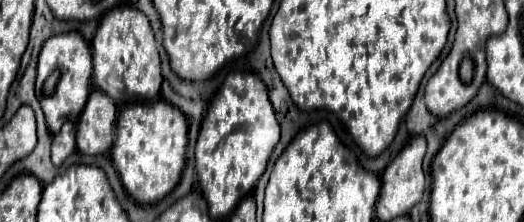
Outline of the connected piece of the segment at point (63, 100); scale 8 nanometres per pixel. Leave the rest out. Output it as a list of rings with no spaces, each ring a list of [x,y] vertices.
[[[63,33],[53,35],[45,41],[41,53],[39,53],[39,65],[37,65],[37,99],[43,107],[47,129],[51,133],[59,133],[61,125],[65,121],[77,121],[91,87],[91,73],[93,73],[93,59],[91,59],[91,47],[83,39],[81,33]]]

